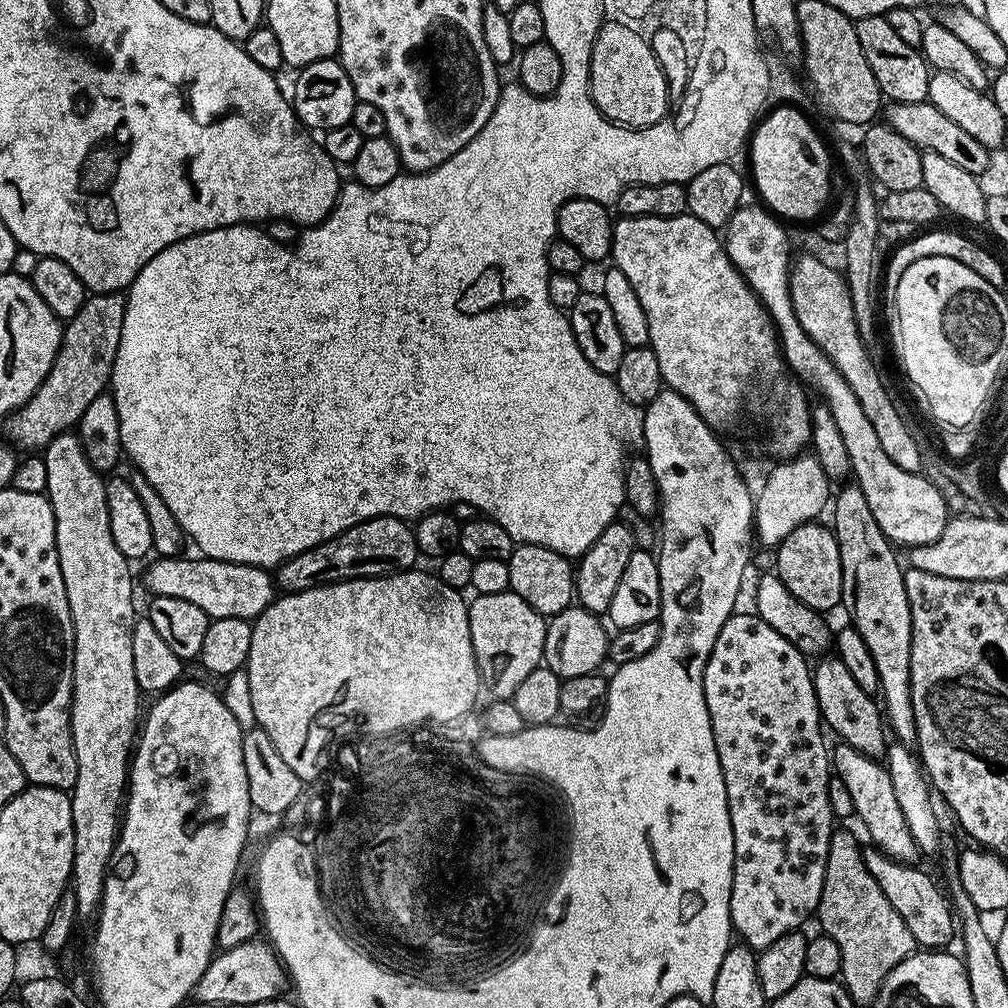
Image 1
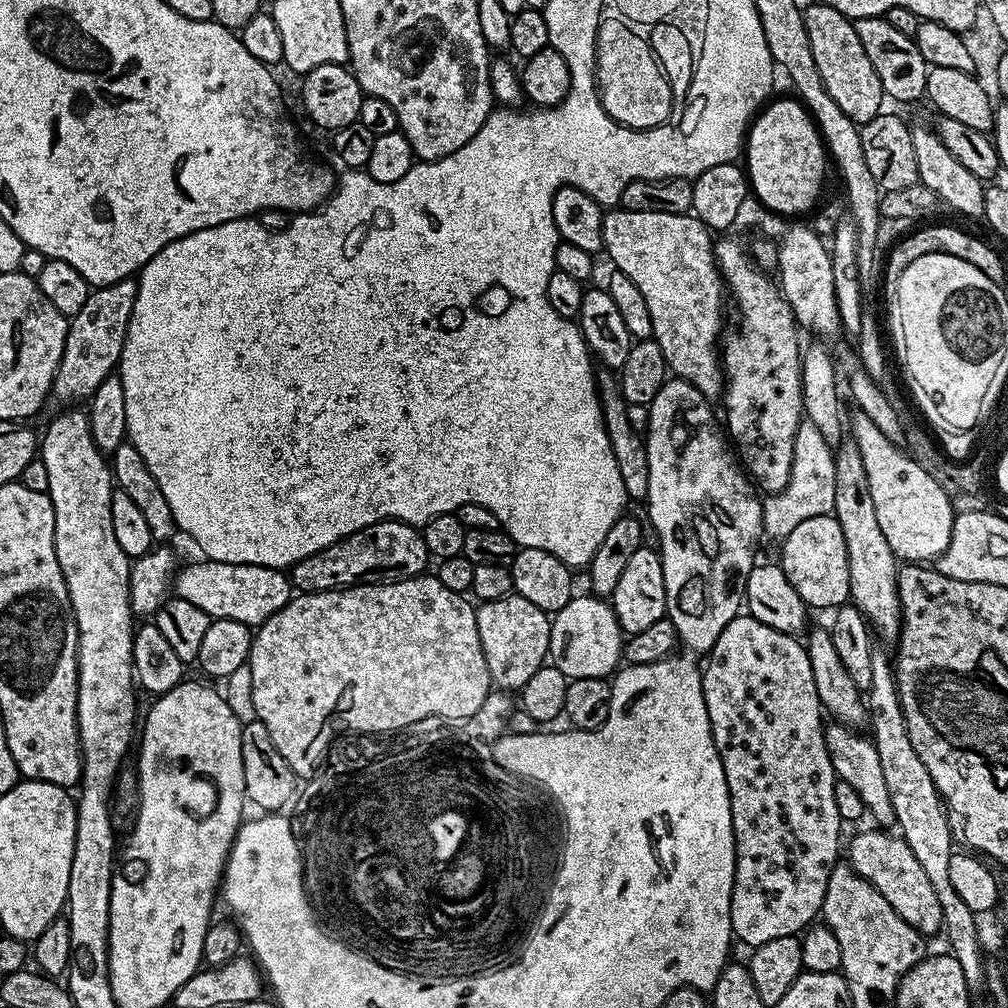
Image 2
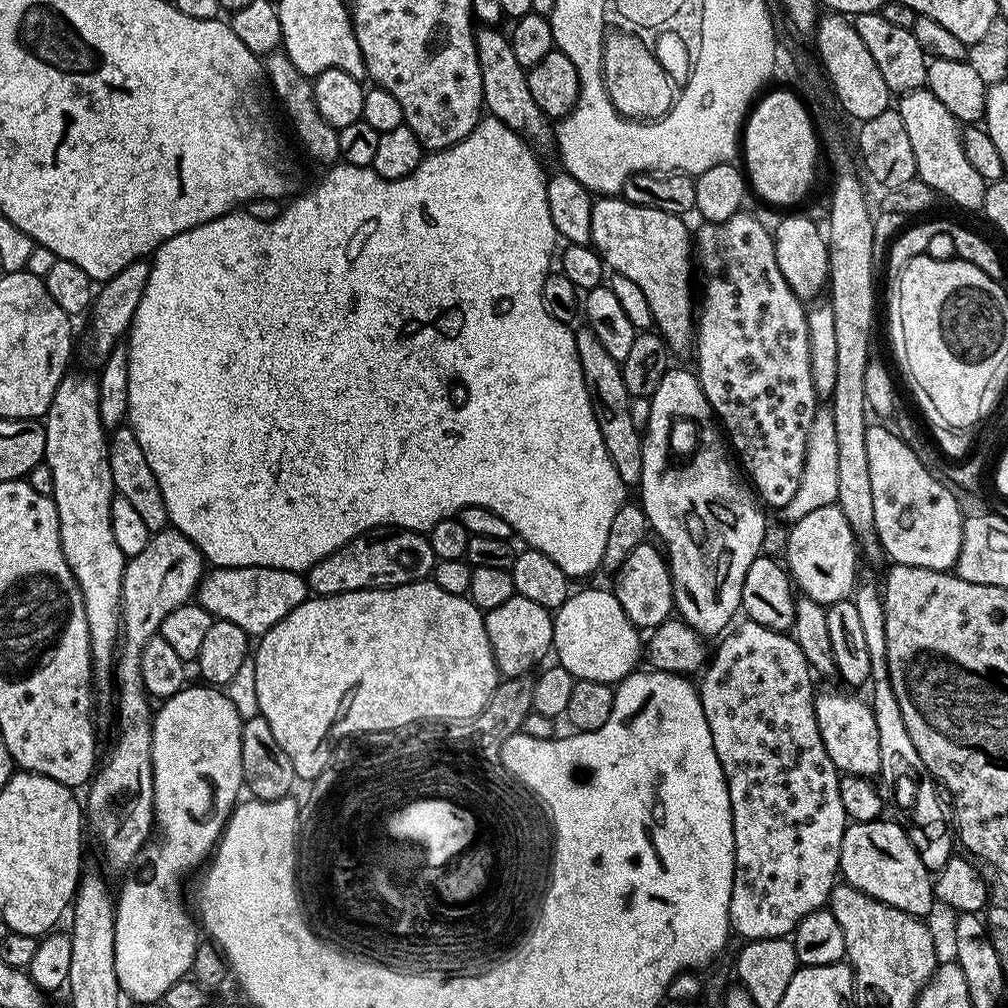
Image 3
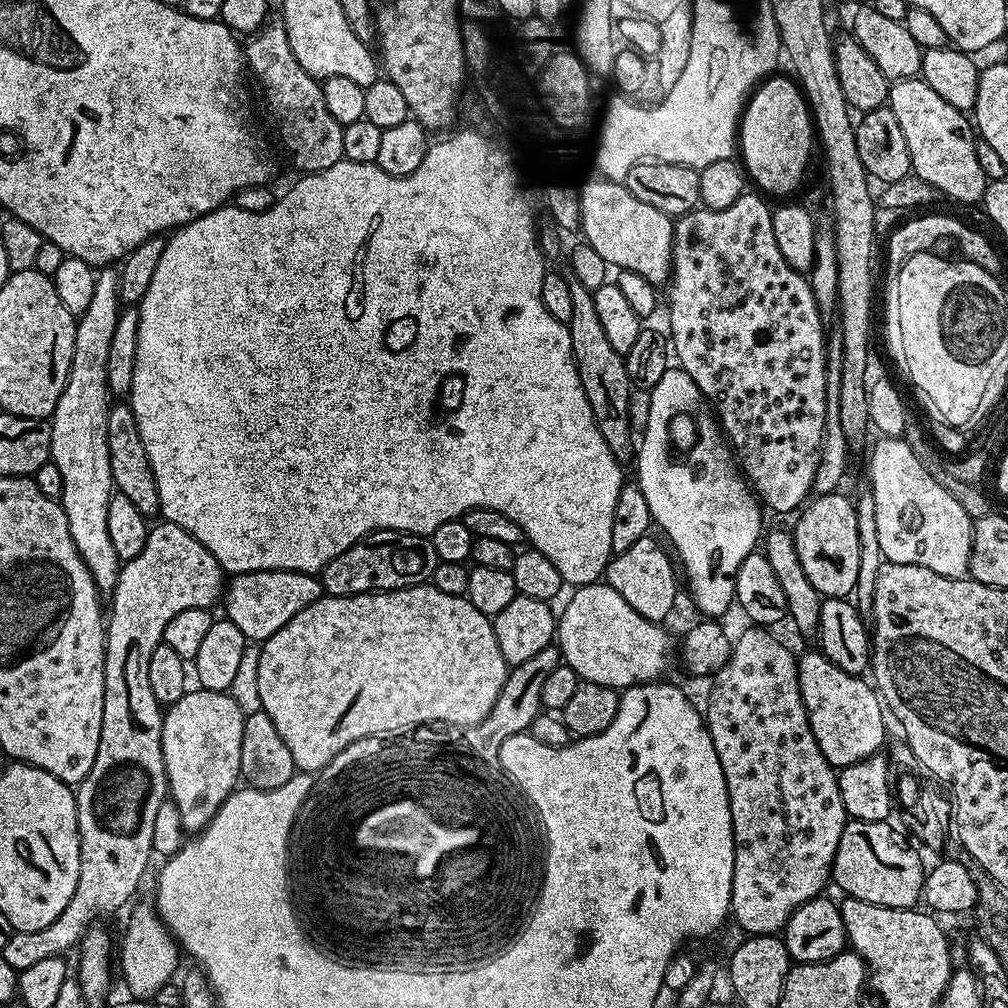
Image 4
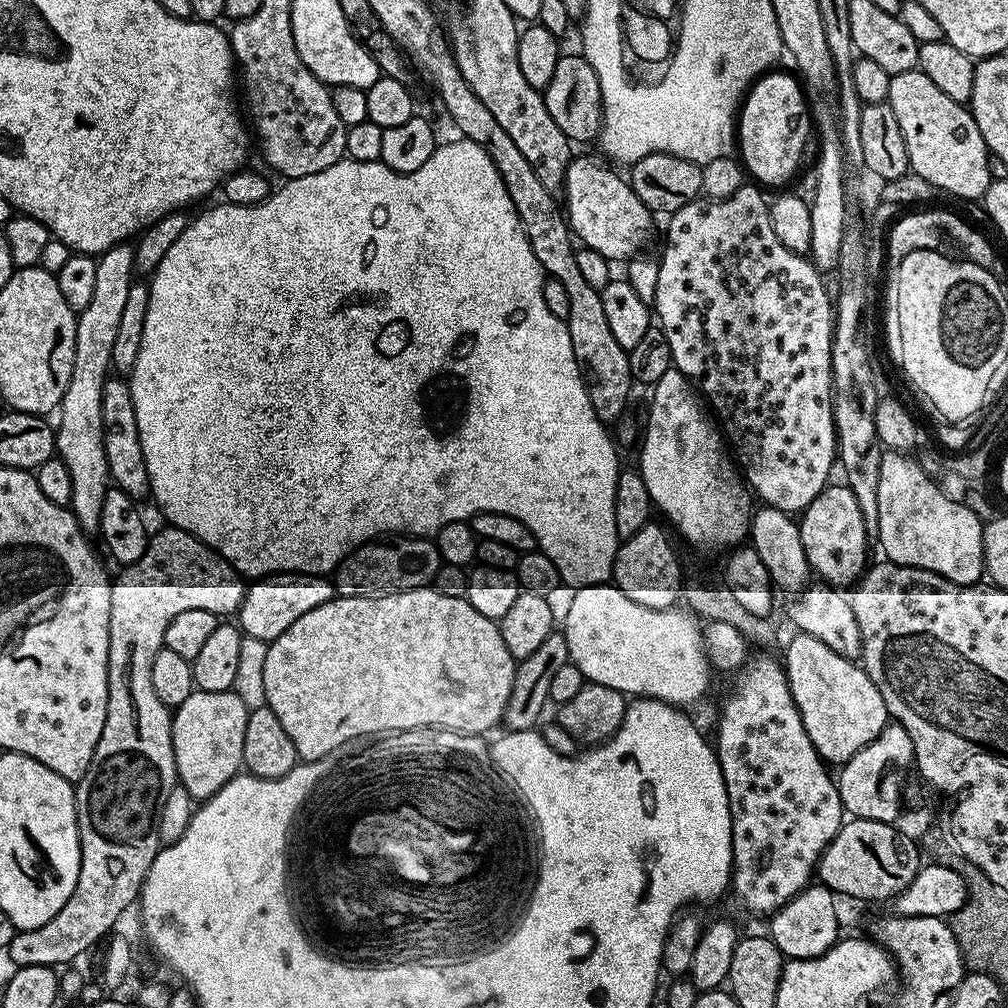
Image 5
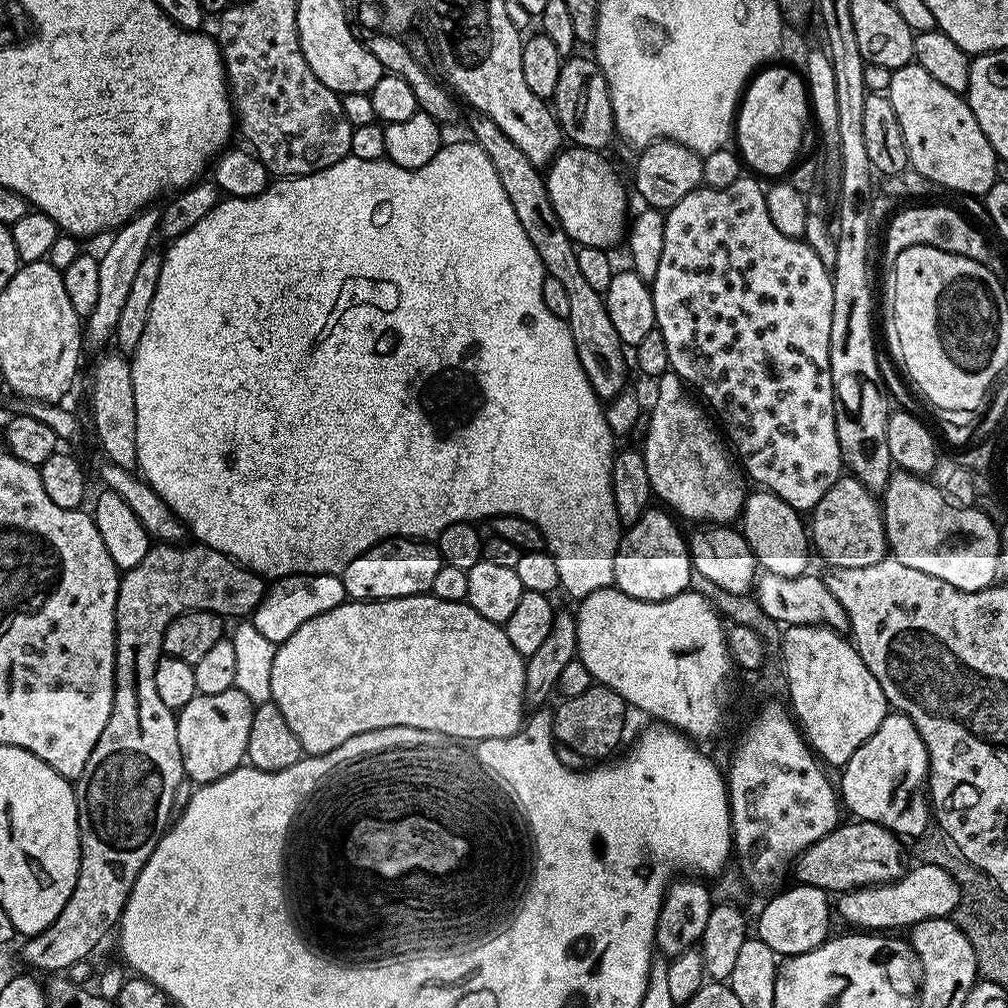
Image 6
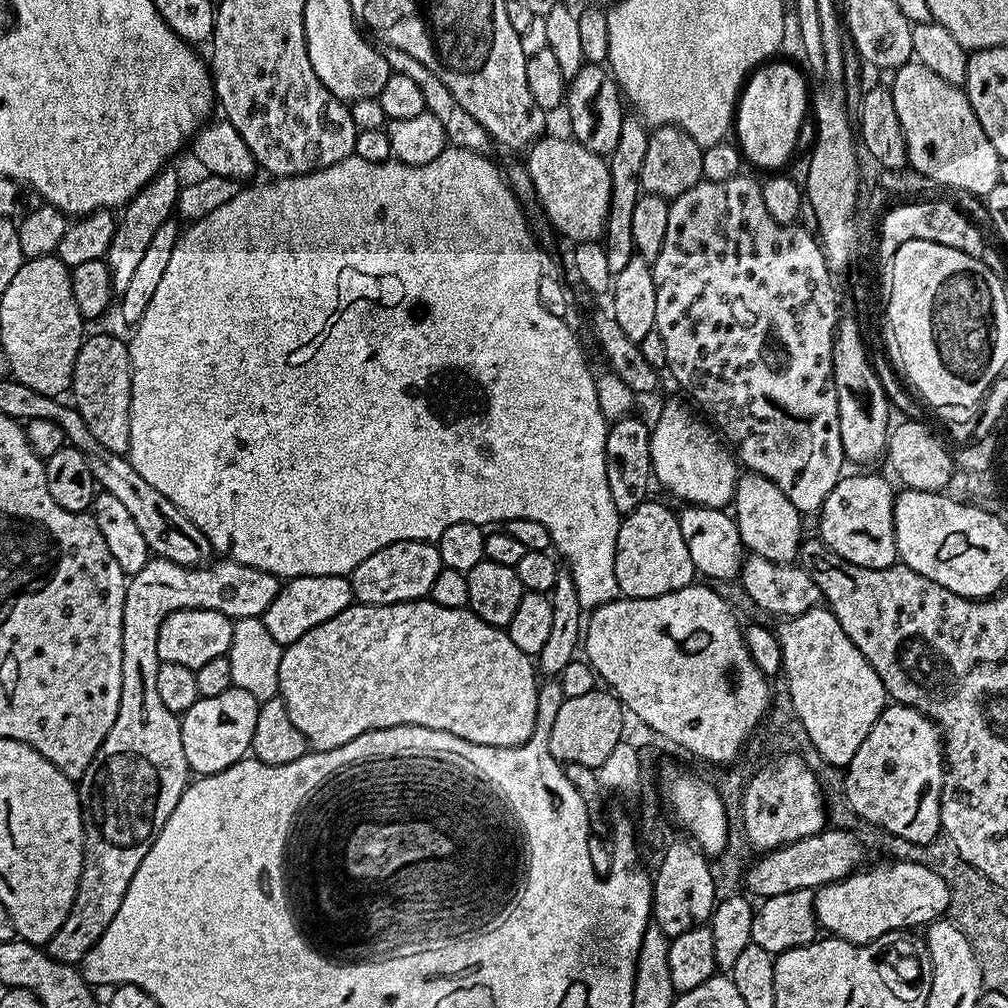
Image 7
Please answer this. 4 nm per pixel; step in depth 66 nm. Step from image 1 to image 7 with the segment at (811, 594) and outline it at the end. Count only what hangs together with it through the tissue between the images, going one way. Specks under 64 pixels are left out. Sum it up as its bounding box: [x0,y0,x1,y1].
[818,475,898,568]

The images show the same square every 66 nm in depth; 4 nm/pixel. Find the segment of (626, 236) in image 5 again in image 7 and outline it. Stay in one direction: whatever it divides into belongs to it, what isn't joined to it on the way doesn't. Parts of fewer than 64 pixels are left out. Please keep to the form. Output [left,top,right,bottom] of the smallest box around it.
[526,134,610,242]

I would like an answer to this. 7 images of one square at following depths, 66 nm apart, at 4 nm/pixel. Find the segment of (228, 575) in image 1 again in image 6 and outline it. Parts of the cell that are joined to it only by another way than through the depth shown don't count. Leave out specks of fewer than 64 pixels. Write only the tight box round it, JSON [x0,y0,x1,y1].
[250,572,345,645]

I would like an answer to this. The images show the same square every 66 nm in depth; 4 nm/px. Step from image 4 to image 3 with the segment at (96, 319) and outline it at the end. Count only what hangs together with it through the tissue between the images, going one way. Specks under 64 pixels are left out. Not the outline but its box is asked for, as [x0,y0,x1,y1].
[43,374,126,697]

